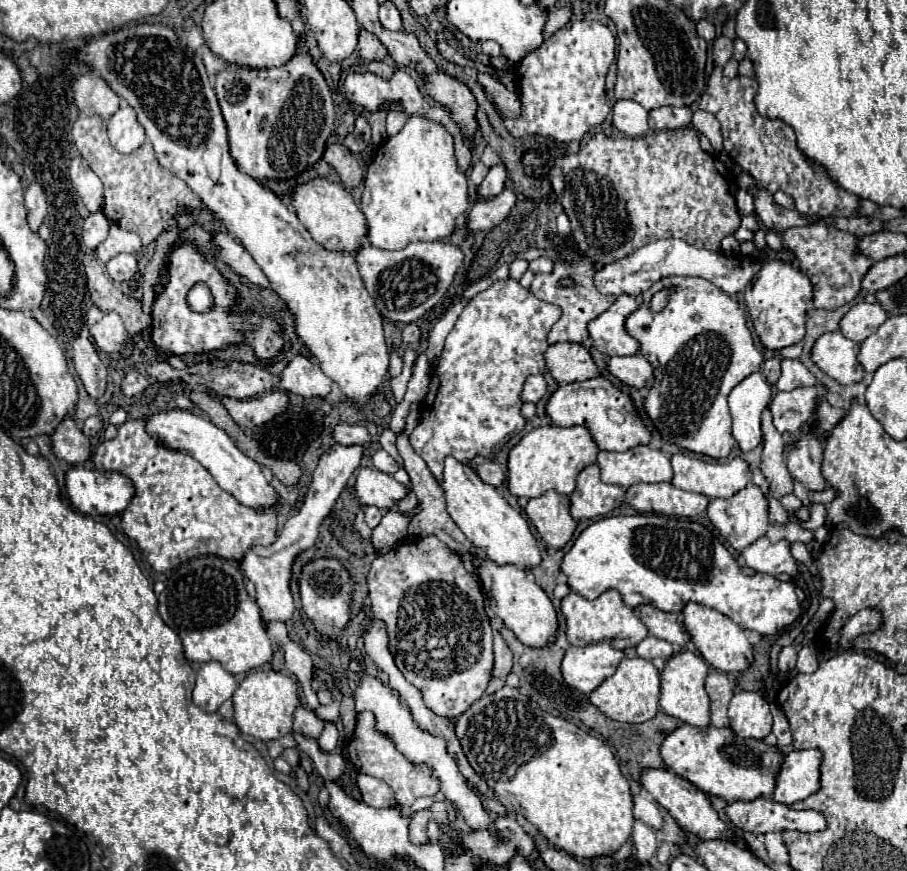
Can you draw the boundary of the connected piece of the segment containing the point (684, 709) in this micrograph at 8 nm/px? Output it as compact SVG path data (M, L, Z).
M684 651L676 653L662 671L662 693L660 693L660 709L680 719L682 723L688 723L698 729L706 729L710 725L710 697L704 689L704 679L708 675L708 665L702 657Z

